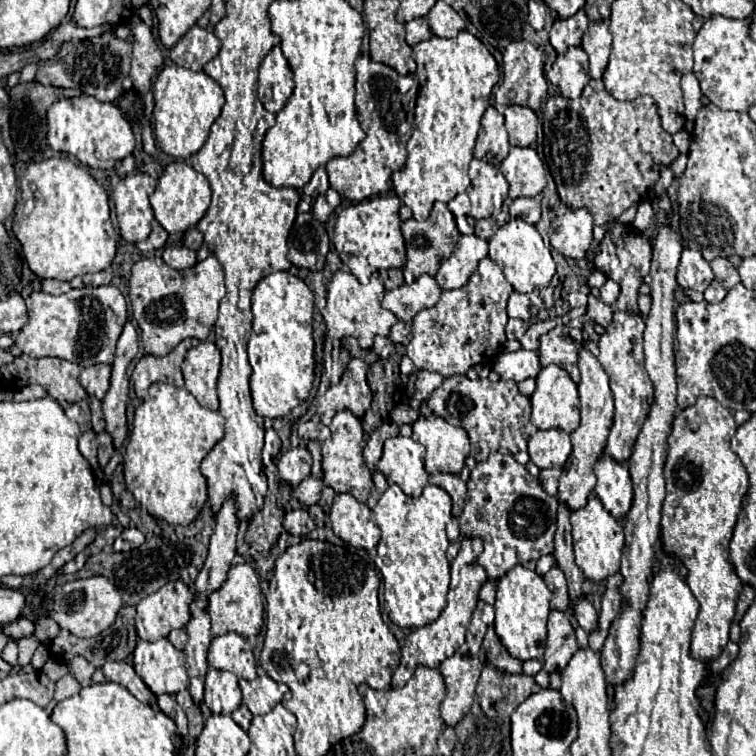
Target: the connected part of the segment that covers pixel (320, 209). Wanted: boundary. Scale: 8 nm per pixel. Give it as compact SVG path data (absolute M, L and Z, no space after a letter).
M320 194L320 196L314 200L314 206L312 206L314 218L320 220L320 222L326 222L328 216L330 216L330 212L332 212L332 208L330 208L328 202L326 202L326 194Z

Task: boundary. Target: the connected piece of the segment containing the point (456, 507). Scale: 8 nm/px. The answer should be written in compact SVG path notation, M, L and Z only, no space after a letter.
M434 474L430 476L430 484L444 488L452 498L452 514L460 516L466 500L466 484L456 474Z

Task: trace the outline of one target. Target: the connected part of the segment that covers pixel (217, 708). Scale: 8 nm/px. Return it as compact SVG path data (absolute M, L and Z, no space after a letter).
M210 668L204 684L204 702L212 714L232 714L242 704L238 678L232 672L218 672Z

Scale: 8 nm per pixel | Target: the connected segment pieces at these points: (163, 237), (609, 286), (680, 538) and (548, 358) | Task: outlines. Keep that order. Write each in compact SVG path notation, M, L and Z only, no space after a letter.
M154 220L152 222L152 232L150 232L150 236L146 238L146 242L140 242L140 244L136 244L142 252L148 252L148 250L158 250L158 248L162 248L164 244L166 244L166 240L168 240L168 232Z
M606 280L606 284L600 288L600 300L602 302L606 302L606 304L614 304L616 302L616 298L618 298L618 294L620 294L620 286L614 282L614 280Z
M700 396L694 406L682 410L674 422L672 432L668 436L668 454L664 464L666 478L666 500L662 506L662 522L660 522L660 540L664 540L662 550L682 562L688 570L686 584L700 602L700 612L696 618L696 626L692 632L690 656L696 660L710 662L720 656L720 652L728 644L728 630L736 614L738 594L742 590L742 580L736 576L736 570L730 562L728 544L734 532L734 524L738 520L738 512L742 510L742 498L748 490L748 474L738 460L738 456L730 450L730 438L736 432L736 422L732 412L722 408L714 398Z
M556 326L550 330L546 336L540 338L540 364L556 364L564 368L572 380L578 384L580 382L580 372L578 372L578 354L584 346L584 334L580 328L572 326Z

